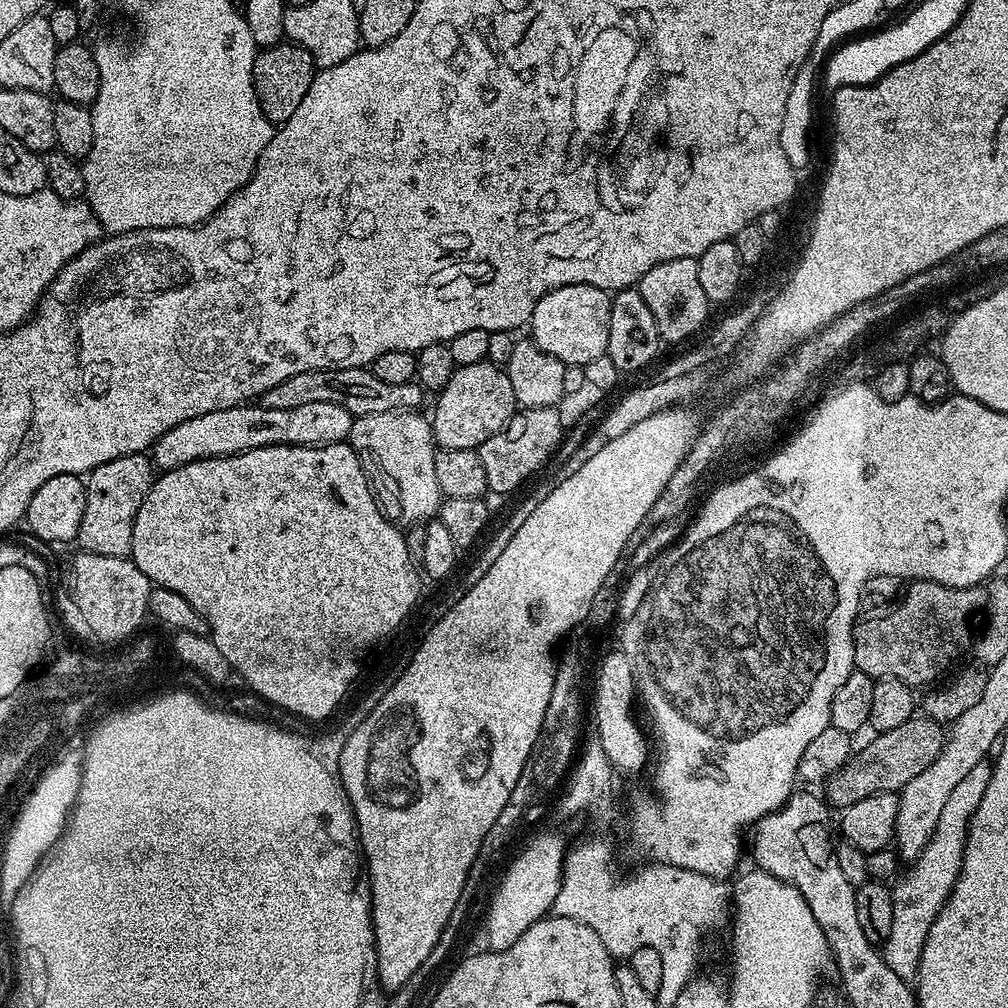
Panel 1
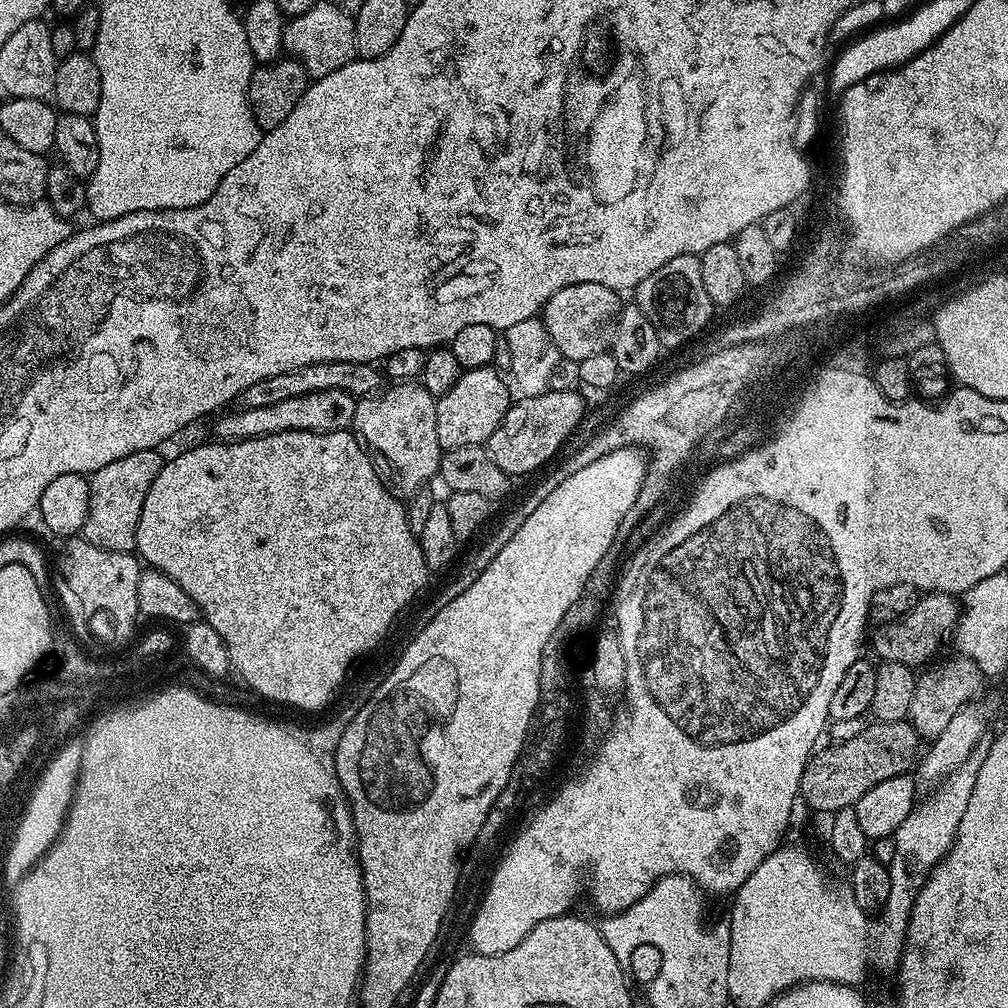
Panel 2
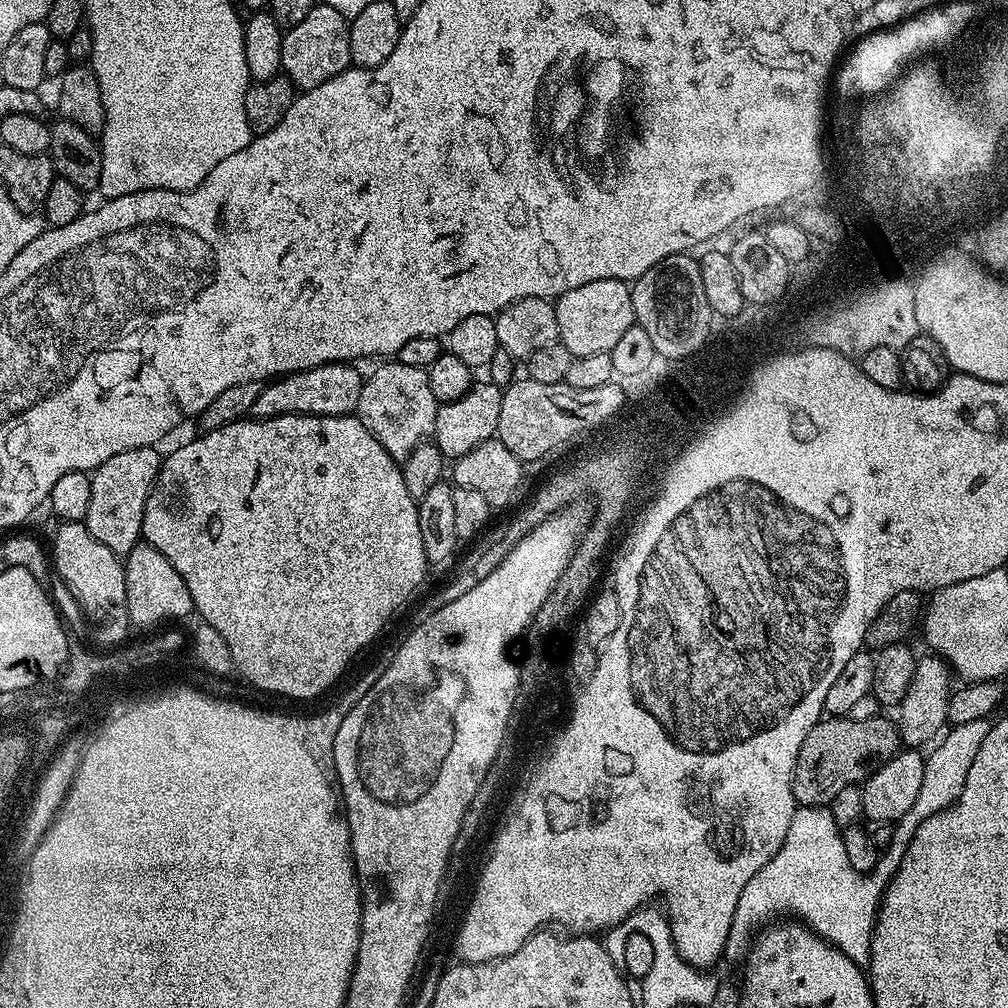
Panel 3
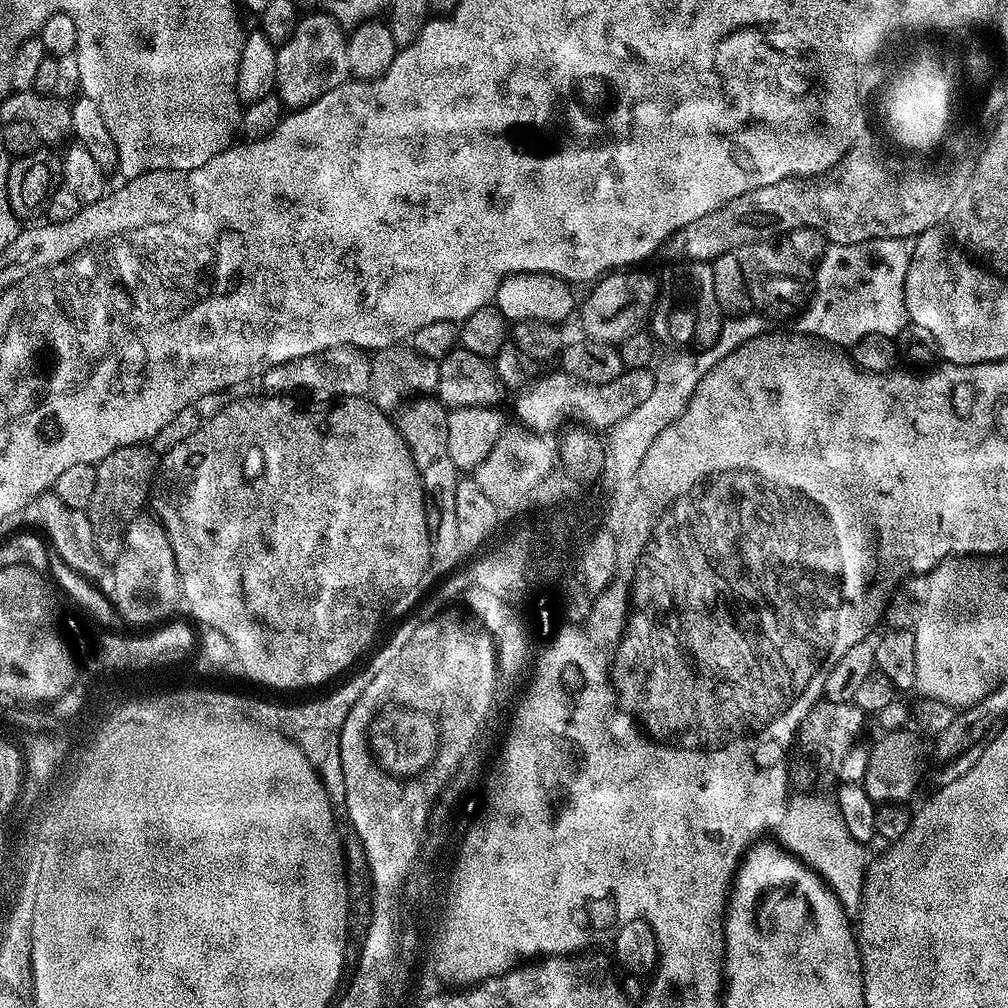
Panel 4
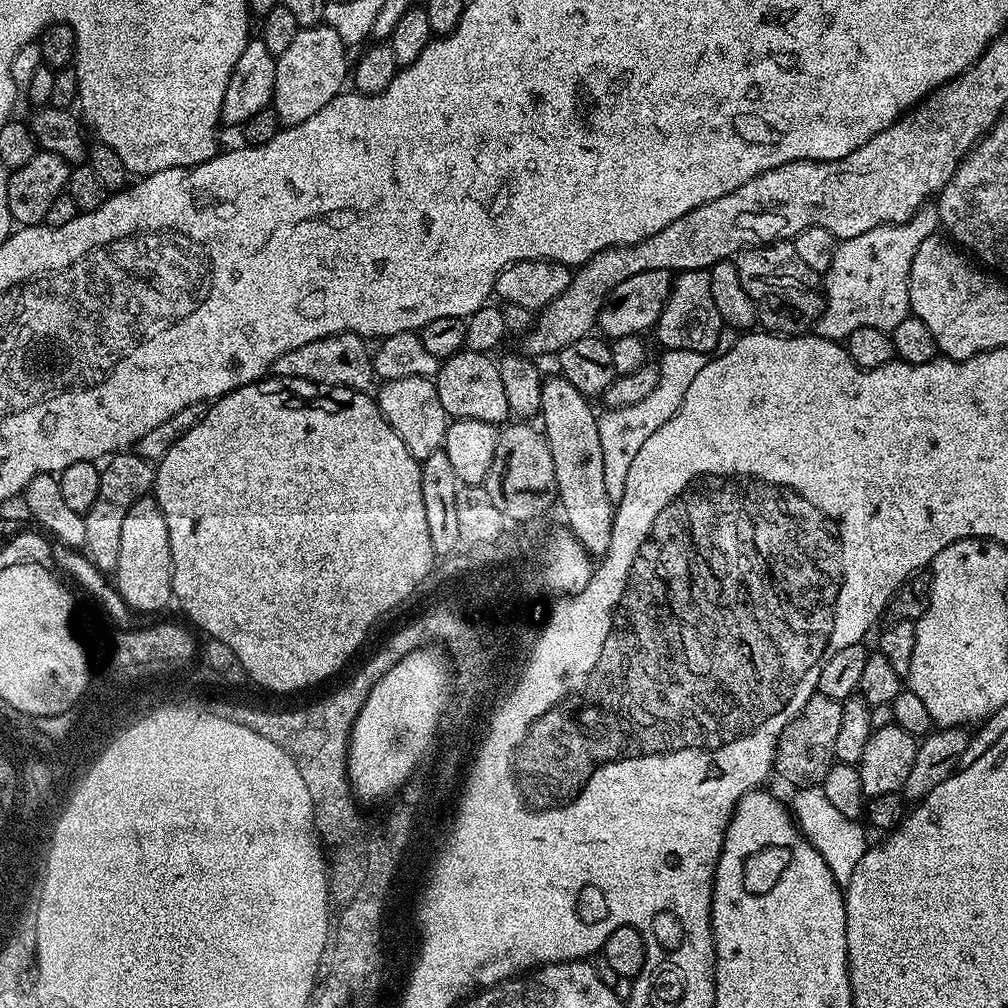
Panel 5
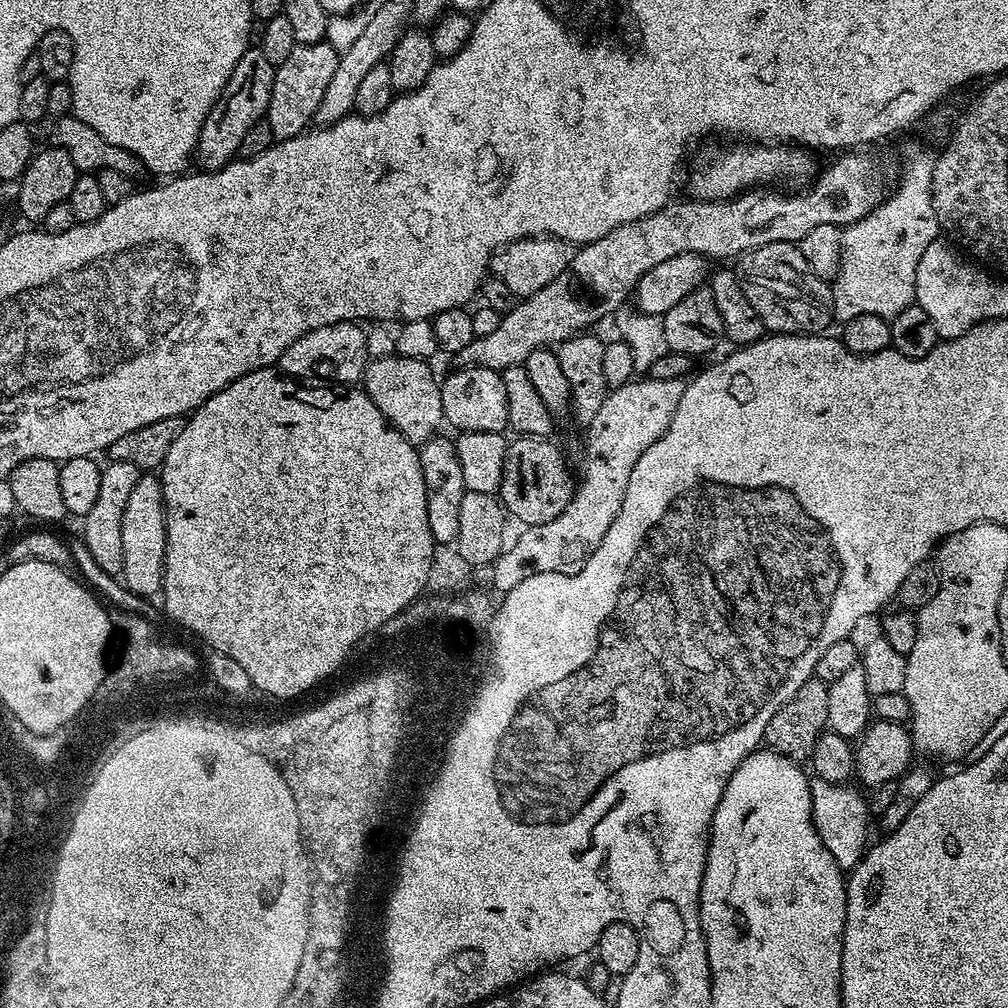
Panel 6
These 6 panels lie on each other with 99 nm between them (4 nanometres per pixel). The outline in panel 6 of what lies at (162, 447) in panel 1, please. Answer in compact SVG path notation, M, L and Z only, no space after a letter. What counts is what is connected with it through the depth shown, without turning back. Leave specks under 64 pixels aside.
M339 320L330 326L318 326L318 330L302 334L298 342L290 342L290 346L286 346L286 350L280 355L279 371L289 378L299 378L304 382L355 385L352 383L355 380L357 383L363 377L364 370L370 363L368 340L360 328L363 327L359 323Z

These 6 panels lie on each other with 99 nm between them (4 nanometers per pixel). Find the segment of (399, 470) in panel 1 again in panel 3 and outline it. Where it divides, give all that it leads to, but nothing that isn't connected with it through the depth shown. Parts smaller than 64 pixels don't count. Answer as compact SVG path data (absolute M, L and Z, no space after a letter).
M397 360L379 364L382 365L365 379L356 412L392 458L404 460L435 433L440 404L430 388L427 369L406 366Z

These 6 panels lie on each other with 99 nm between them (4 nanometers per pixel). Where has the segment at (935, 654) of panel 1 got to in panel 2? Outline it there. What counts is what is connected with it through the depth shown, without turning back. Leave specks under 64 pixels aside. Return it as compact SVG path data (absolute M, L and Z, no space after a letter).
M929 592L921 595L901 620L885 624L877 631L880 633L873 638L872 648L880 655L881 661L902 662L907 668L919 669L919 664L927 665L933 659L931 656L943 646L944 639L947 636L949 639L955 633L961 611L961 605L955 595L947 592Z

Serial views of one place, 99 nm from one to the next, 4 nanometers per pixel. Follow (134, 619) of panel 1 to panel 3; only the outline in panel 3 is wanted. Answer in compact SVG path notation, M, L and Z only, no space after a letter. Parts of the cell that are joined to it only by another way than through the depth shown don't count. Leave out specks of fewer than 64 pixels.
M66 520L55 526L52 548L50 544L50 564L55 575L56 572L60 575L61 582L68 587L69 594L76 599L77 606L92 623L97 642L110 644L106 646L123 645L130 629L123 559L116 556L110 546L102 546L102 542L98 542L81 521Z

